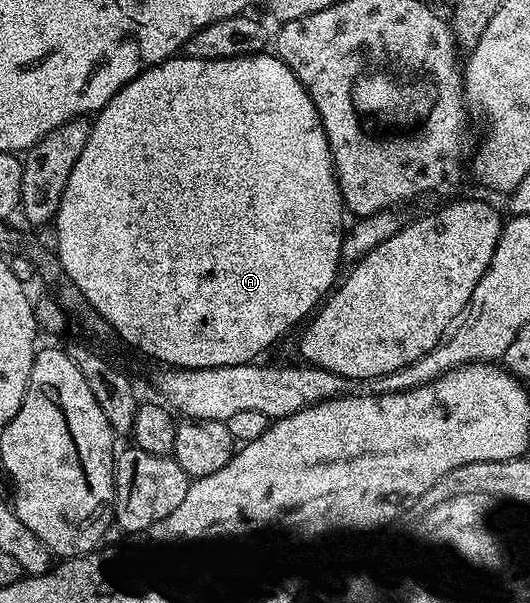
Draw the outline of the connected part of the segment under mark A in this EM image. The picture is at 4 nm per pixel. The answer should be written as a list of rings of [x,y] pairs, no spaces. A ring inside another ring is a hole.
[[[274,53],[241,55],[234,56],[232,59],[221,60],[197,60],[184,54],[182,57],[172,57],[163,63],[147,67],[137,77],[133,77],[133,81],[125,84],[94,116],[89,141],[85,141],[85,149],[81,149],[81,157],[77,157],[77,165],[73,165],[73,171],[69,173],[69,177],[65,181],[65,191],[61,193],[61,205],[55,214],[53,228],[55,227],[55,239],[59,242],[57,254],[65,273],[69,275],[78,289],[81,289],[81,293],[85,295],[89,304],[93,305],[93,309],[101,317],[105,317],[105,320],[115,330],[116,336],[120,340],[123,338],[129,346],[136,347],[141,354],[148,355],[149,358],[156,359],[159,363],[167,363],[163,365],[168,368],[190,369],[192,367],[241,365],[258,360],[262,351],[269,350],[290,327],[297,326],[296,328],[298,328],[322,304],[332,288],[336,286],[337,276],[340,274],[339,263],[341,264],[345,234],[343,215],[345,216],[343,194],[339,191],[339,180],[335,177],[335,164],[331,162],[331,150],[323,122],[319,120],[319,114],[305,89],[305,85],[301,85],[301,81],[297,81],[293,69],[289,69],[289,65],[285,65],[285,61],[281,61],[278,55]]]

